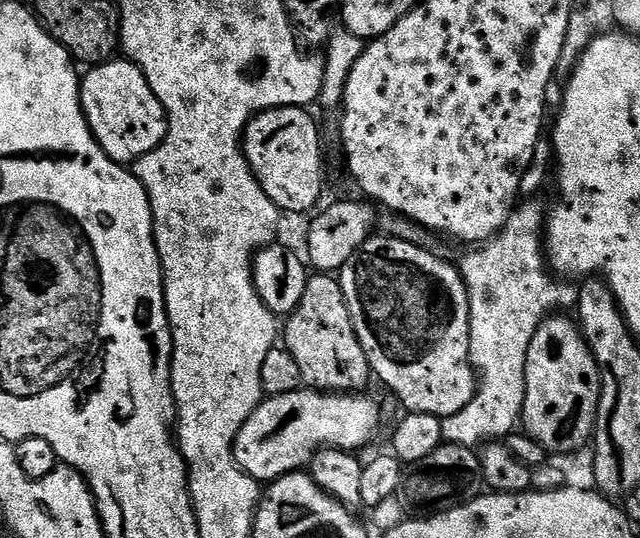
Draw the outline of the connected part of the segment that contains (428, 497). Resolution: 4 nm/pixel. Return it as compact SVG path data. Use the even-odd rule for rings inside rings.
M444 442L439 448L432 450L428 458L420 458L420 462L411 464L405 469L397 497L415 517L425 518L438 512L461 508L468 501L483 495L483 492L484 481L478 452L464 444Z

